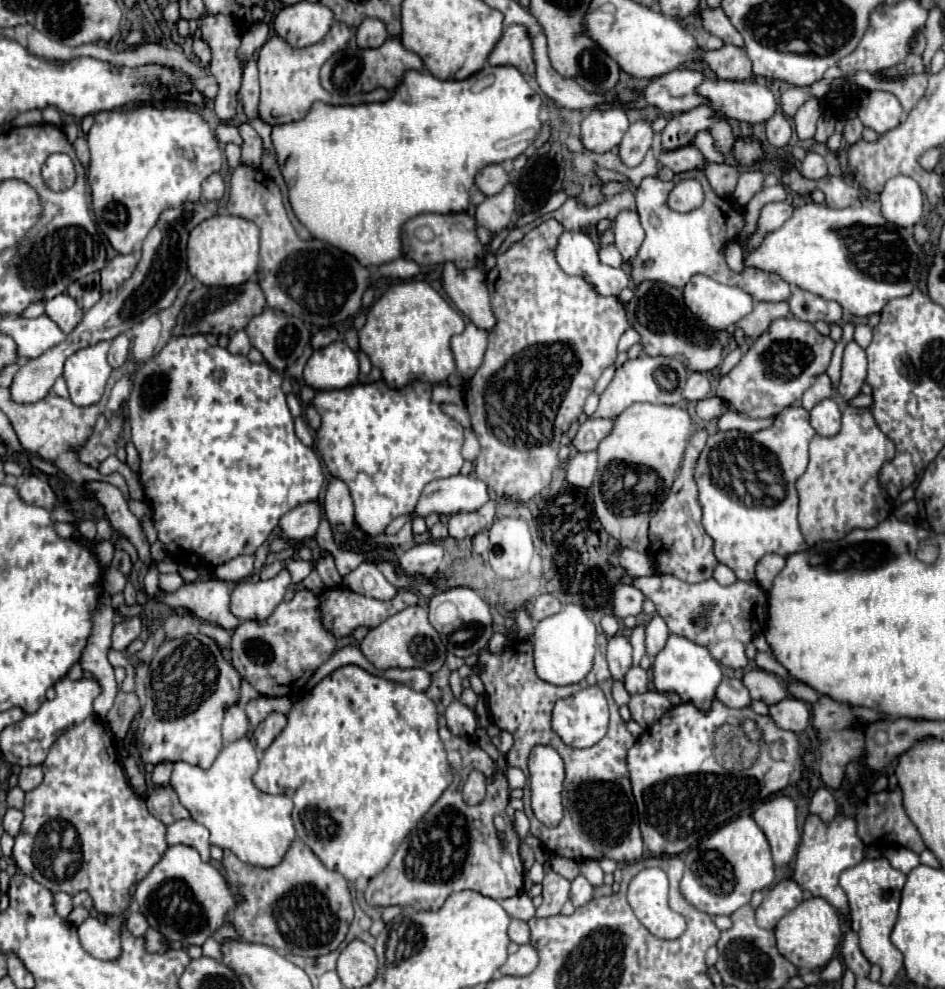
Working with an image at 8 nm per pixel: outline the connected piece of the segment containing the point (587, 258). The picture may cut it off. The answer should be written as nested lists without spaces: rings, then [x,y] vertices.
[[[564,231],[560,235],[556,261],[568,275],[582,275],[588,279],[600,295],[618,295],[630,283],[624,269],[614,269],[598,261],[596,243],[584,231]]]

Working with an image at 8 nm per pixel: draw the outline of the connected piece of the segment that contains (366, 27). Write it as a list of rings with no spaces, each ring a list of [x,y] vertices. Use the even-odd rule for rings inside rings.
[[[366,19],[358,31],[356,31],[356,41],[358,47],[380,47],[388,39],[386,25],[380,19]]]

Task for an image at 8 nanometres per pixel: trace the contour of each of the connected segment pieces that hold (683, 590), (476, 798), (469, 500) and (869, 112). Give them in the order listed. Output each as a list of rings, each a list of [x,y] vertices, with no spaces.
[[[674,575],[636,577],[632,579],[632,585],[654,601],[656,611],[664,617],[674,635],[708,647],[712,657],[726,667],[744,669],[748,665],[744,649],[756,631],[762,629],[762,623],[756,617],[756,605],[766,605],[766,593],[760,587],[746,581],[736,581],[734,585],[722,587],[714,579],[690,585]]]
[[[472,771],[464,789],[462,789],[462,795],[466,799],[466,803],[474,805],[474,803],[480,803],[484,799],[484,793],[486,793],[486,779],[480,771]]]
[[[454,475],[448,479],[430,481],[416,507],[416,515],[428,513],[454,515],[460,511],[476,511],[488,503],[488,487],[474,475]]]
[[[872,91],[860,101],[858,117],[864,123],[864,127],[870,127],[878,135],[882,135],[882,133],[894,129],[896,125],[900,125],[904,111],[892,93]]]

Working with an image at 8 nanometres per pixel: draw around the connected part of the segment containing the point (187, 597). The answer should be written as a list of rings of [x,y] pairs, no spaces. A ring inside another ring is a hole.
[[[216,577],[194,581],[194,583],[184,583],[178,591],[160,593],[156,597],[160,603],[168,607],[186,607],[198,619],[216,623],[230,631],[236,629],[240,623],[228,609],[228,601],[230,601],[228,585]]]

